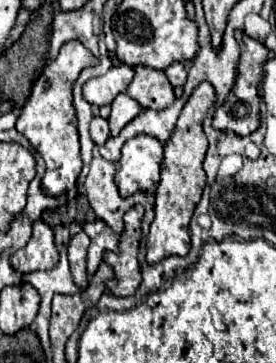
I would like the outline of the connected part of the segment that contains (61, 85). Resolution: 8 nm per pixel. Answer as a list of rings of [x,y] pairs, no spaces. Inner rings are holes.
[[[76,40],[66,42],[60,48],[58,58],[52,60],[34,82],[32,94],[26,100],[16,120],[16,130],[22,132],[46,160],[42,190],[48,196],[60,196],[76,188],[76,178],[80,174],[82,160],[80,160],[80,144],[78,144],[78,130],[76,130],[76,108],[72,106],[72,86],[84,68],[96,64],[98,58],[92,52],[88,52],[80,42]]]

